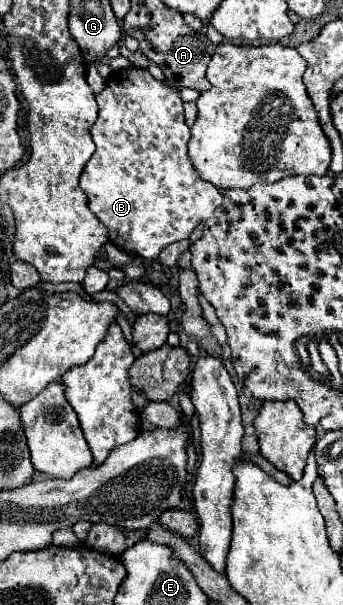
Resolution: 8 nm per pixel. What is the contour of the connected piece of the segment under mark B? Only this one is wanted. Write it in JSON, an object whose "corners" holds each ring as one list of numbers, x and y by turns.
{"corners":[[131,66,111,72,95,100,99,116,91,128,91,136,97,150,85,164,79,184,89,198,91,212,109,228,109,240,133,256,153,260,165,246,187,240,197,224,209,220,213,210,221,206,223,196,217,186,201,180,189,162,187,142,191,130,185,124,183,100,177,90,153,78,149,70]]}

